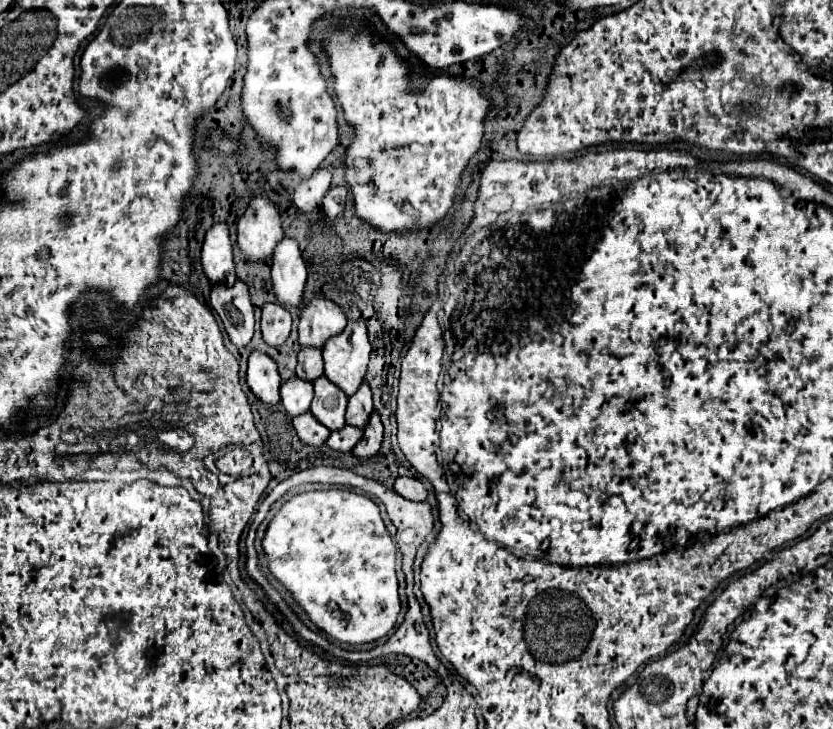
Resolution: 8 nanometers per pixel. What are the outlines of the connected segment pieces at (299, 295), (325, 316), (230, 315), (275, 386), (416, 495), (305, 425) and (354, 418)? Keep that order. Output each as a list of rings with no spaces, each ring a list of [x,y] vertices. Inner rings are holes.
[[[283,239],[273,253],[271,283],[277,303],[283,307],[299,307],[303,301],[307,269],[301,251],[293,239]]]
[[[313,299],[299,321],[299,345],[321,349],[331,337],[341,335],[345,325],[347,319],[333,301]]]
[[[237,281],[233,287],[213,287],[211,309],[221,317],[223,327],[237,349],[243,349],[251,343],[253,337],[253,305],[249,301],[247,285]]]
[[[253,351],[249,357],[247,385],[265,405],[277,405],[281,401],[281,377],[277,373],[277,363],[259,351]]]
[[[399,477],[395,481],[395,491],[409,501],[423,503],[427,499],[427,489],[419,479],[413,479],[413,477]]]
[[[309,413],[293,419],[293,427],[295,427],[299,439],[305,445],[313,445],[313,447],[321,447],[327,441],[327,437],[331,435],[331,431],[325,425],[317,423],[317,419],[313,419],[313,415],[309,415]]]
[[[363,383],[355,395],[349,397],[347,405],[347,423],[359,429],[365,429],[369,423],[369,415],[373,413],[373,401],[371,401],[371,389],[367,383]]]

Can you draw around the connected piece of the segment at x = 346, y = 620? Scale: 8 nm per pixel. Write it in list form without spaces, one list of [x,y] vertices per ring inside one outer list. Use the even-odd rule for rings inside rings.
[[[325,489],[295,495],[271,519],[261,545],[263,553],[267,553],[265,559],[271,575],[285,585],[307,617],[327,637],[339,643],[359,645],[377,641],[389,635],[389,631],[395,627],[401,611],[397,593],[399,583],[395,575],[397,547],[383,525],[379,507],[369,497],[351,493],[347,489]]]

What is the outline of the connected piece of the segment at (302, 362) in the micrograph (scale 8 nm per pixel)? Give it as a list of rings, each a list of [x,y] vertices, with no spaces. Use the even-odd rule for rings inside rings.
[[[301,349],[299,363],[297,363],[297,377],[303,381],[315,381],[323,375],[323,357],[321,351]]]

